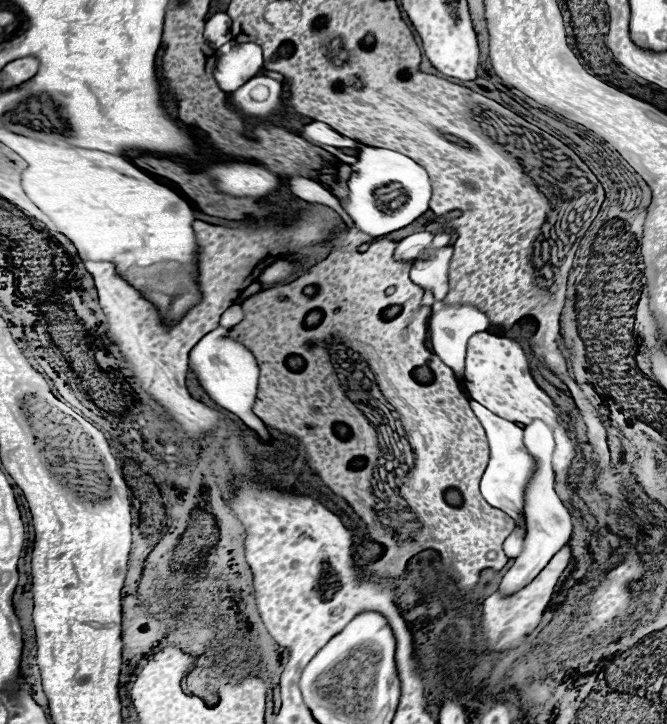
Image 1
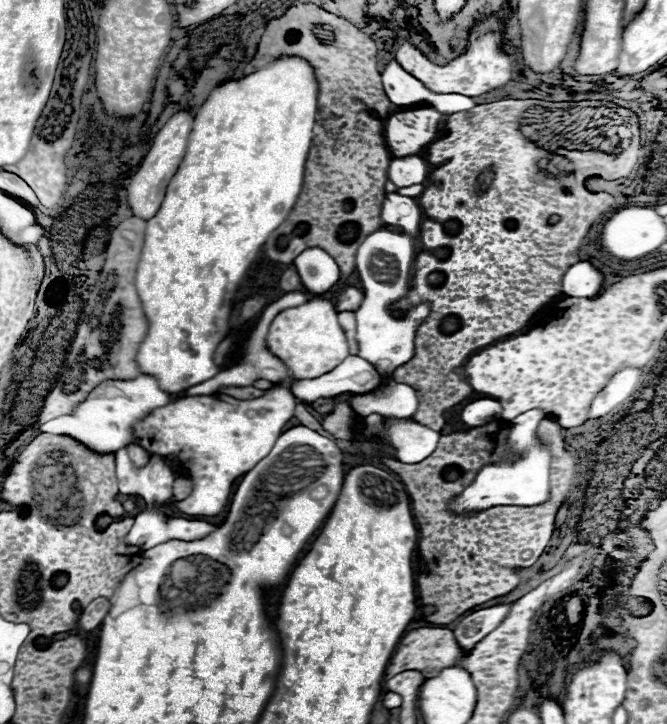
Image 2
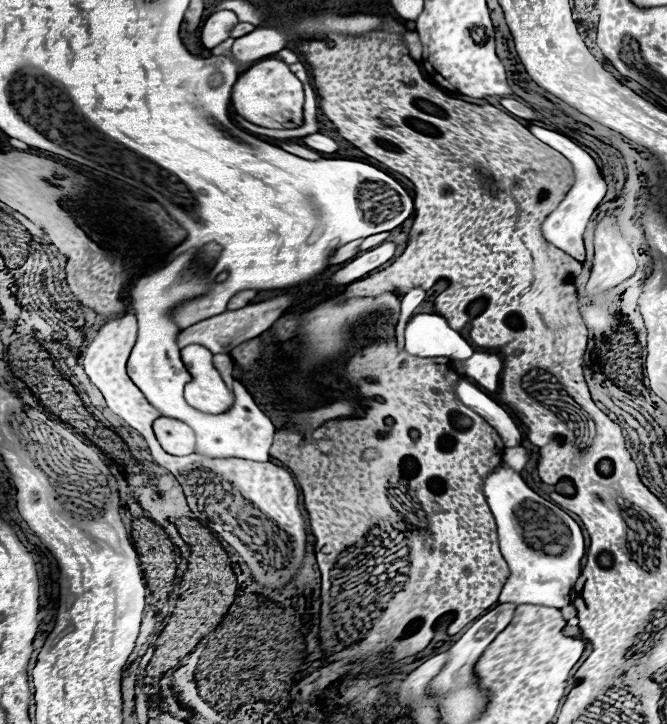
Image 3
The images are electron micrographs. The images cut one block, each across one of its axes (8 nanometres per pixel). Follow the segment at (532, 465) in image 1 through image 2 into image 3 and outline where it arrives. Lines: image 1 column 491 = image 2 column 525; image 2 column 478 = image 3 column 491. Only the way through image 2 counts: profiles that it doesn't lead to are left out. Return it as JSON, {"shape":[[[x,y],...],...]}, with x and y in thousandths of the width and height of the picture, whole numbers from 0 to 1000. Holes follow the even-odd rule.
{"shape":[[[753,638],[738,655],[726,663],[726,682],[733,702],[747,724],[747,747],[750,762],[765,782],[765,798],[759,801],[750,831],[771,831],[771,834],[804,834],[804,837],[828,837],[846,840],[855,834],[855,818],[870,796],[870,773],[876,771],[876,740],[870,727],[831,693],[816,691],[807,685],[774,652],[768,644]]]}

